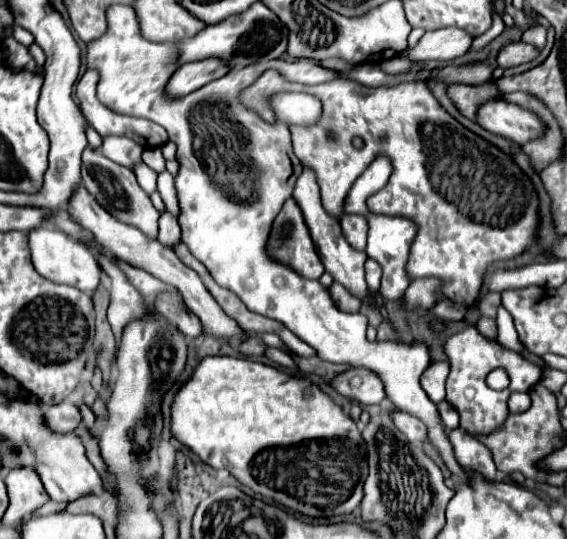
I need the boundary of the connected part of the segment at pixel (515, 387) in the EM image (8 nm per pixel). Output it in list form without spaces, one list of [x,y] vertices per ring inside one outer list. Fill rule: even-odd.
[[[469,326],[464,331],[448,338],[443,343],[443,348],[451,367],[449,377],[447,377],[447,401],[459,411],[461,429],[469,433],[487,435],[495,431],[499,425],[503,425],[503,421],[509,415],[509,409],[507,409],[509,395],[513,391],[529,391],[541,379],[539,365],[527,361],[525,357],[519,357],[513,351],[503,349],[497,341],[485,339],[475,326]],[[497,367],[505,369],[511,381],[509,387],[503,391],[493,391],[485,383],[485,377]]]

